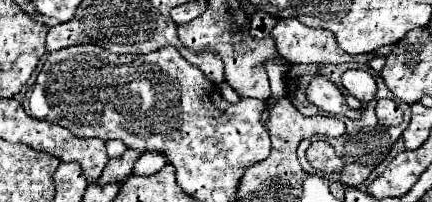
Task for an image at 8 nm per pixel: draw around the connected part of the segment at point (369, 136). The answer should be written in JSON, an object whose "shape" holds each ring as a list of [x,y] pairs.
{"shape":[[[383,82],[377,84],[377,94],[375,94],[375,98],[369,100],[369,102],[357,100],[357,98],[351,96],[343,86],[341,86],[341,92],[343,92],[343,96],[347,98],[347,106],[359,108],[361,118],[357,118],[357,120],[353,122],[353,120],[349,120],[349,118],[345,118],[345,116],[339,116],[339,118],[343,118],[343,122],[345,122],[345,126],[347,126],[345,134],[339,136],[339,138],[323,138],[325,142],[329,142],[329,144],[333,146],[333,150],[335,150],[335,152],[339,154],[339,158],[343,160],[343,170],[341,170],[339,174],[327,174],[327,178],[341,180],[341,182],[345,182],[347,186],[359,186],[361,182],[367,180],[367,176],[371,174],[371,170],[373,170],[377,164],[383,162],[383,158],[389,154],[389,150],[391,150],[391,146],[395,144],[395,140],[397,140],[397,138],[401,136],[401,132],[407,128],[409,118],[411,118],[411,110],[409,110],[409,104],[397,102],[399,108],[403,110],[403,122],[401,122],[399,126],[383,126],[383,124],[379,124],[379,120],[377,120],[377,116],[375,116],[375,104],[377,104],[379,98],[393,98],[391,90],[387,90],[387,86],[385,86]]]}

